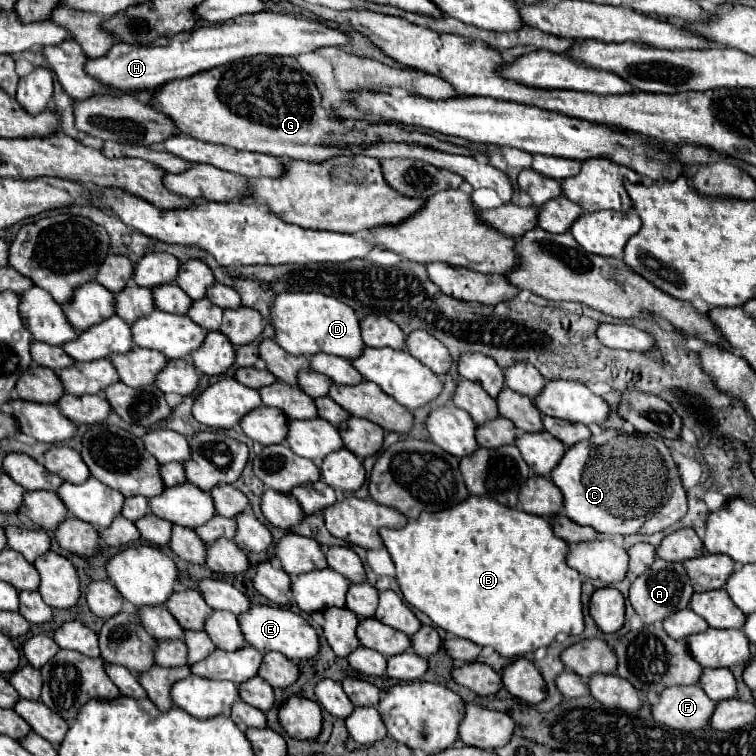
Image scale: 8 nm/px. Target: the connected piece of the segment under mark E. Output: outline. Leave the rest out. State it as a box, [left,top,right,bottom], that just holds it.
[238,604,320,660]

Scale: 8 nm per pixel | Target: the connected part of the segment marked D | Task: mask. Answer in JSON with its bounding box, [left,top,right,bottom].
[270,292,364,360]

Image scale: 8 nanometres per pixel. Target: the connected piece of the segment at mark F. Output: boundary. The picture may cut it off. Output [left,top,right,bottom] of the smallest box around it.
[652,684,716,730]

